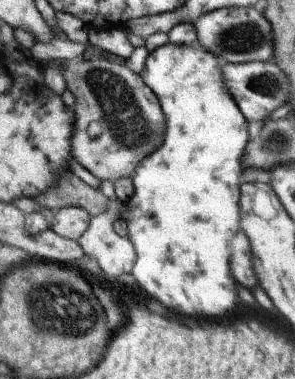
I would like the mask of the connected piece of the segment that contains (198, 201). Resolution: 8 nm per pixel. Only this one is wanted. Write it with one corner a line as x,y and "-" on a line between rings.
167,42
149,53
141,75
159,98
167,117
165,143
149,155
133,174
133,197
128,201
129,236
137,249
133,275
143,291
167,309
185,317
221,319
239,309
237,279
231,269
233,237
241,231
241,175
249,143
249,121
240,103
225,85
223,62
201,43
175,45

